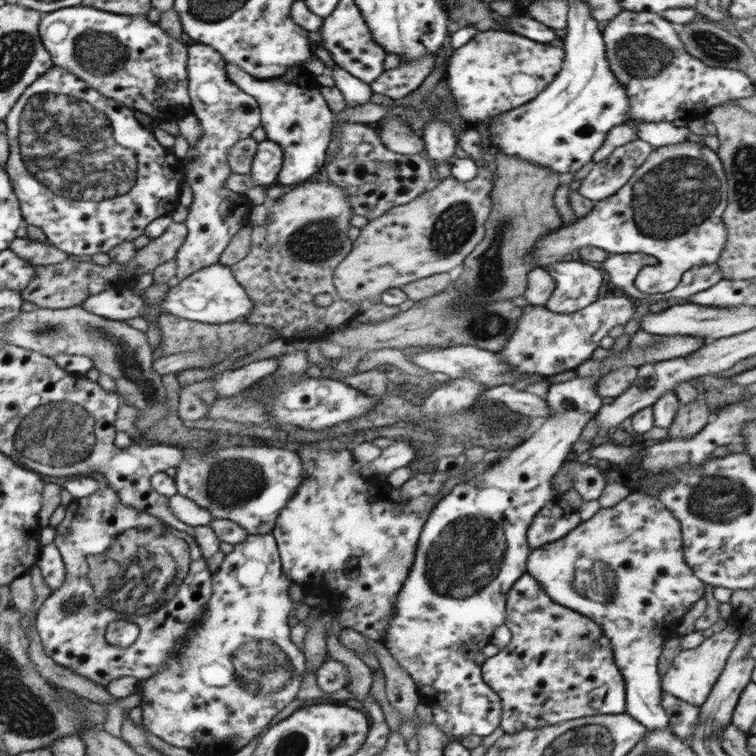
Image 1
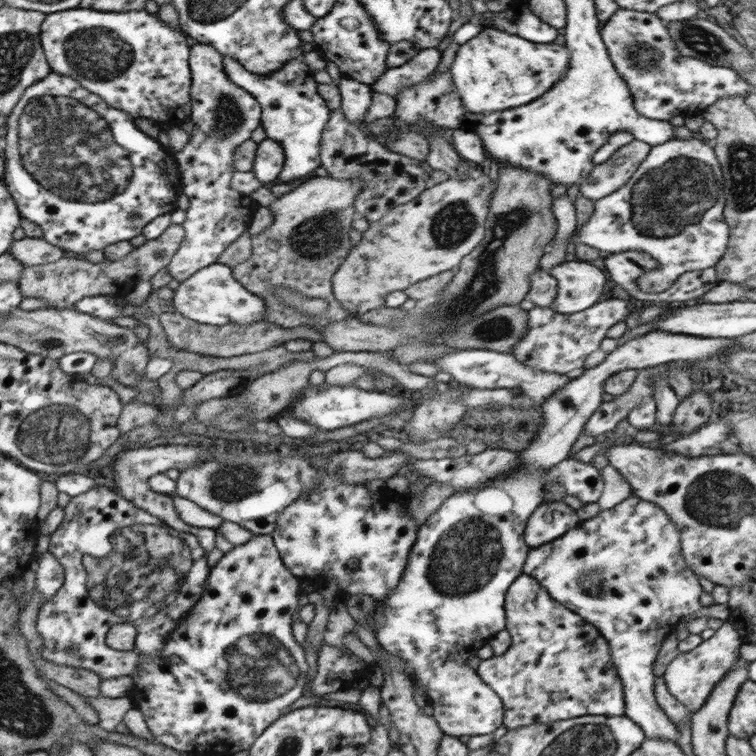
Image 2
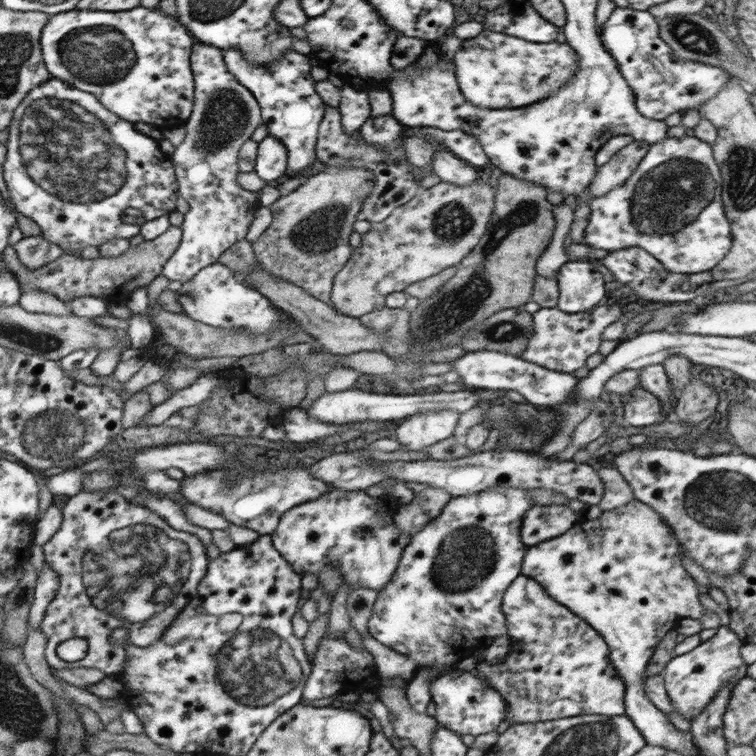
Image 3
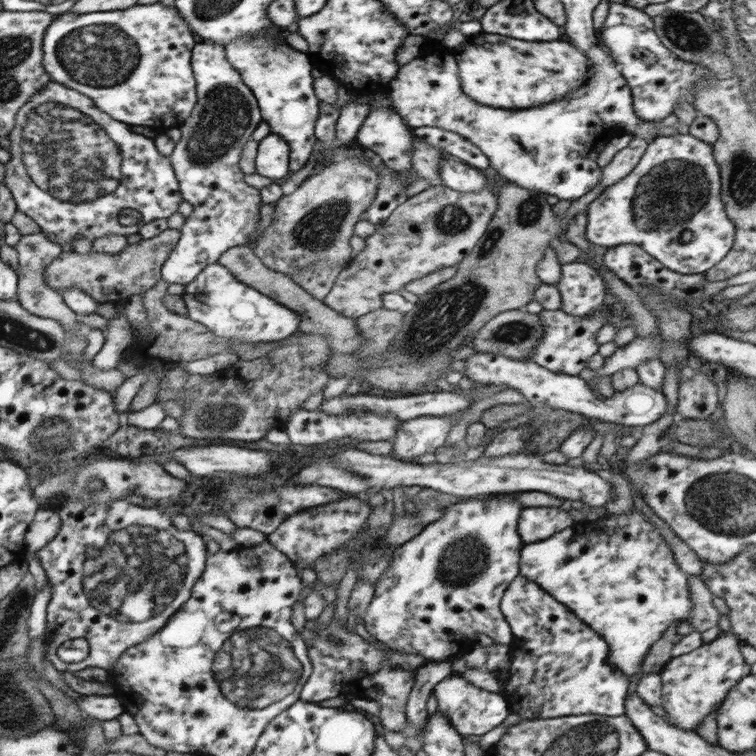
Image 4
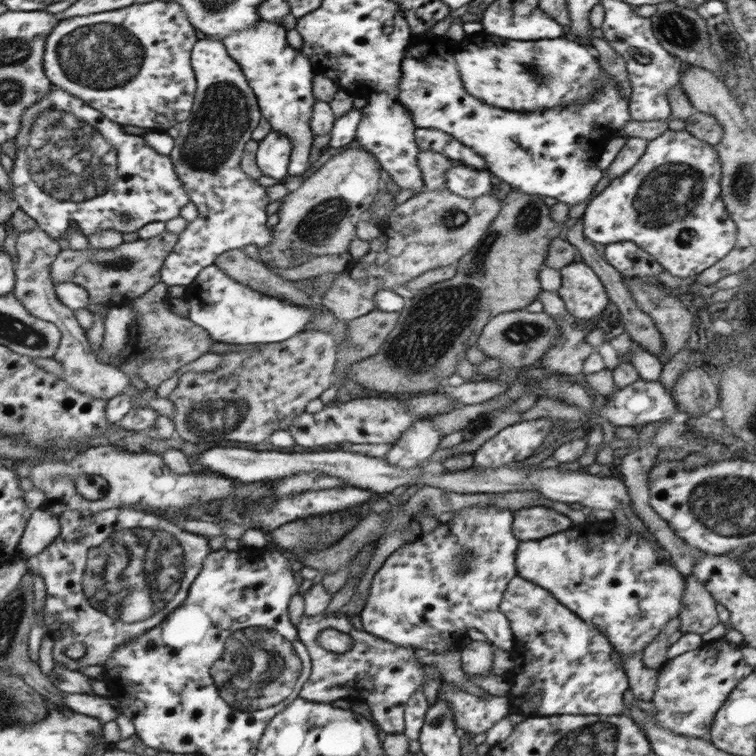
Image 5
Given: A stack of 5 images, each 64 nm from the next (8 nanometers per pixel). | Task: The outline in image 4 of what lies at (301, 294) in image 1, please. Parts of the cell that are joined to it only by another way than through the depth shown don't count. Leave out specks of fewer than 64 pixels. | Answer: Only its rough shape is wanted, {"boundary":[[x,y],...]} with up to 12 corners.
{"boundary":[[328,164],[277,200],[255,255],[323,301],[379,175]]}

